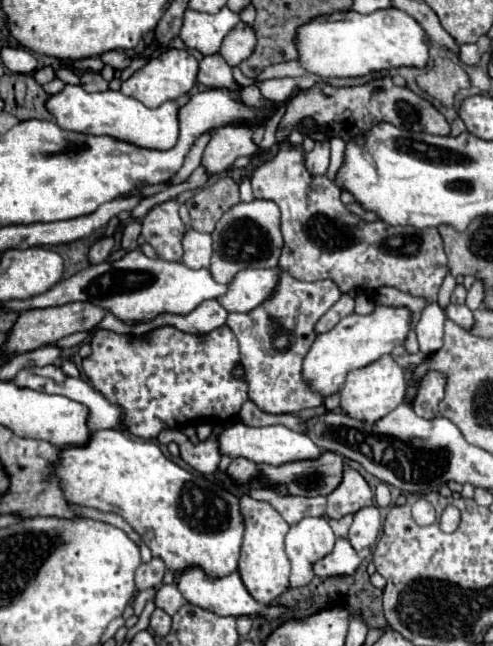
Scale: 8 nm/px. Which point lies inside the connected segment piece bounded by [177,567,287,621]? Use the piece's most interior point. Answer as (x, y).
(227, 597)

